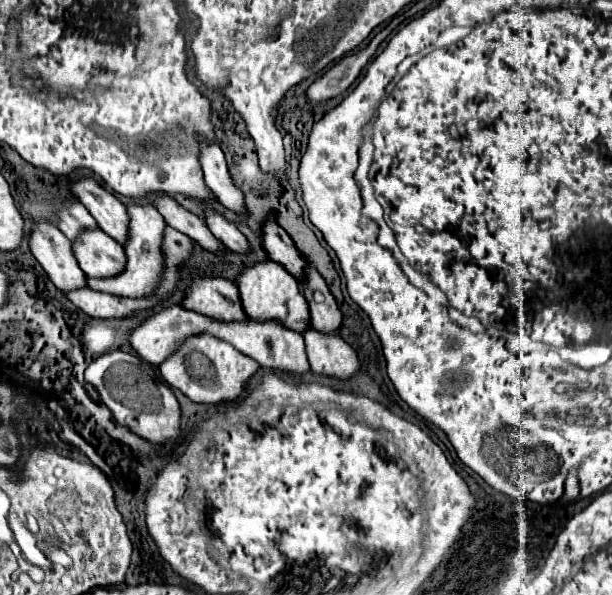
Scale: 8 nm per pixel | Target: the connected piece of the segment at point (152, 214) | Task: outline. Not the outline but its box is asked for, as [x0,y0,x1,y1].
[87,203,167,297]

